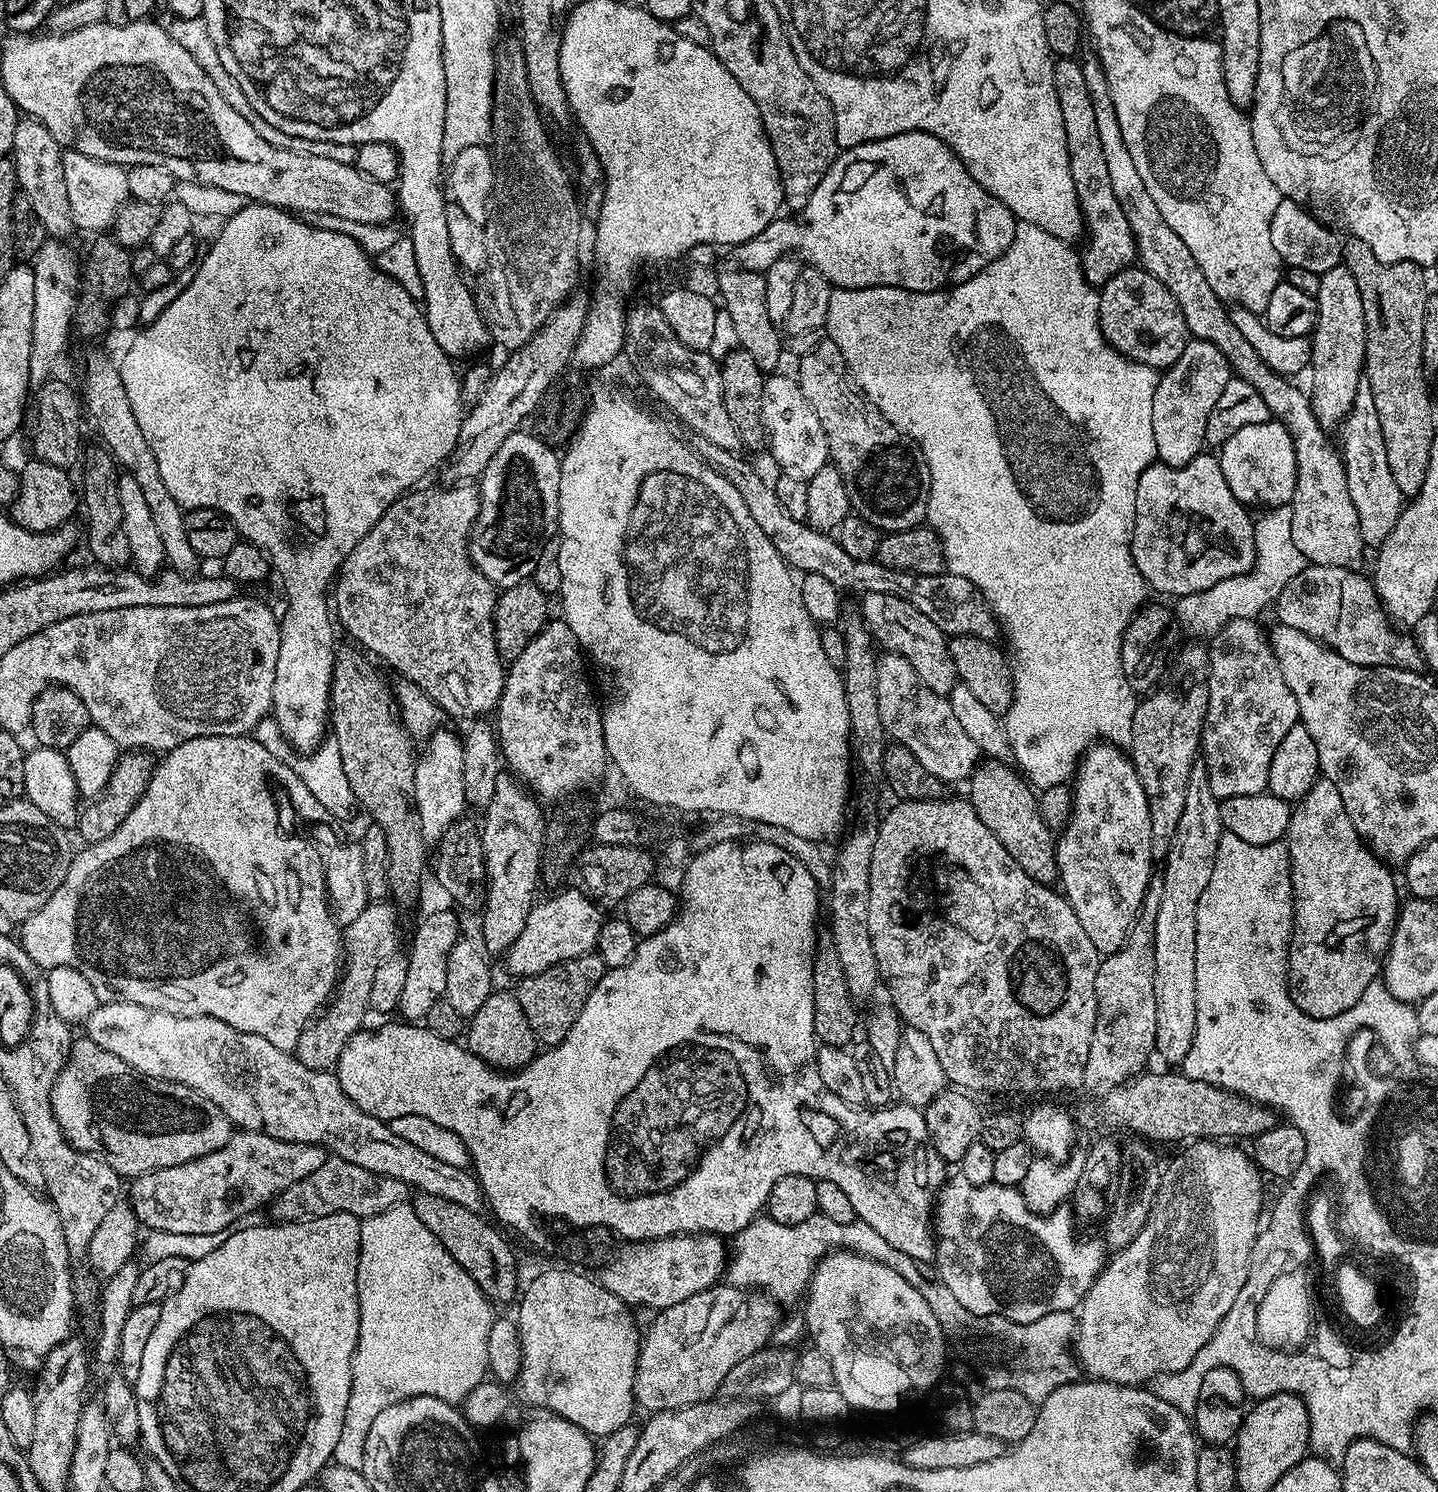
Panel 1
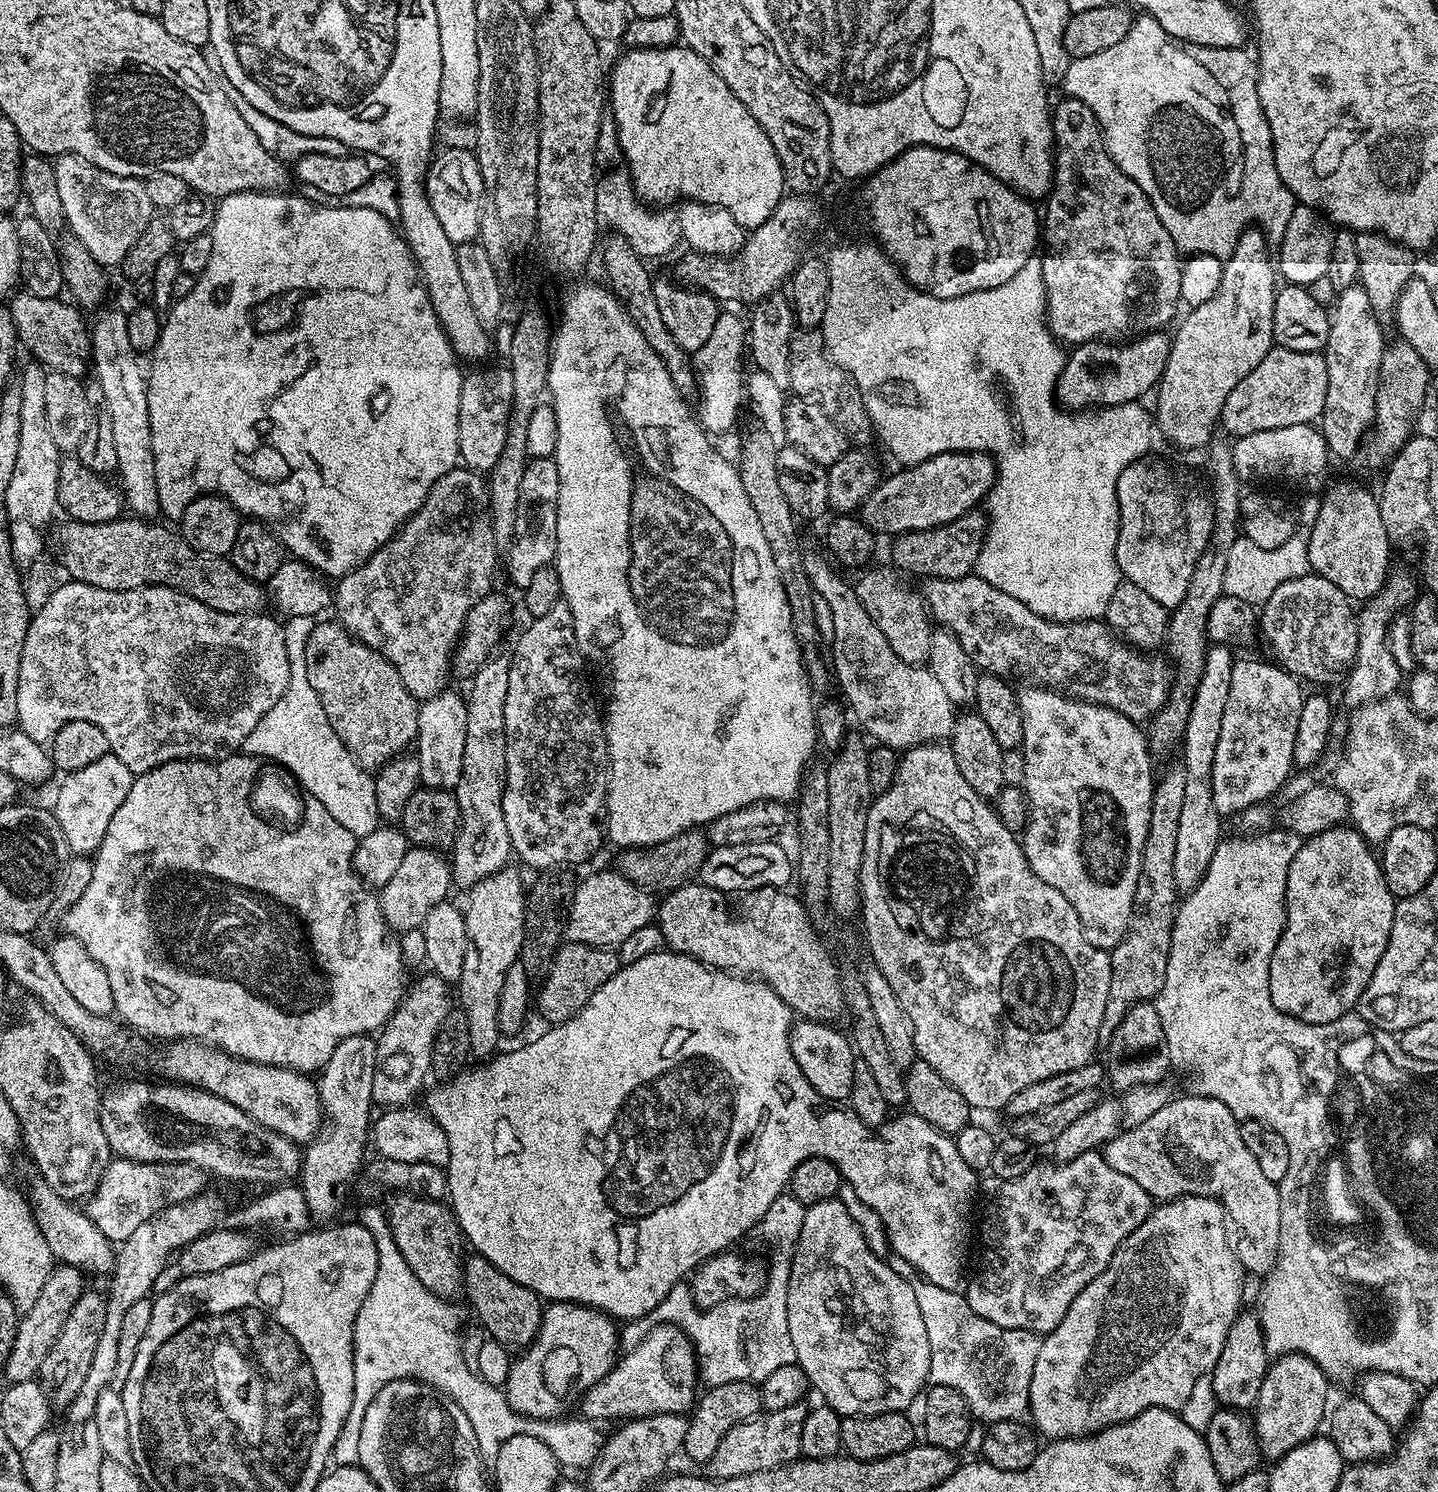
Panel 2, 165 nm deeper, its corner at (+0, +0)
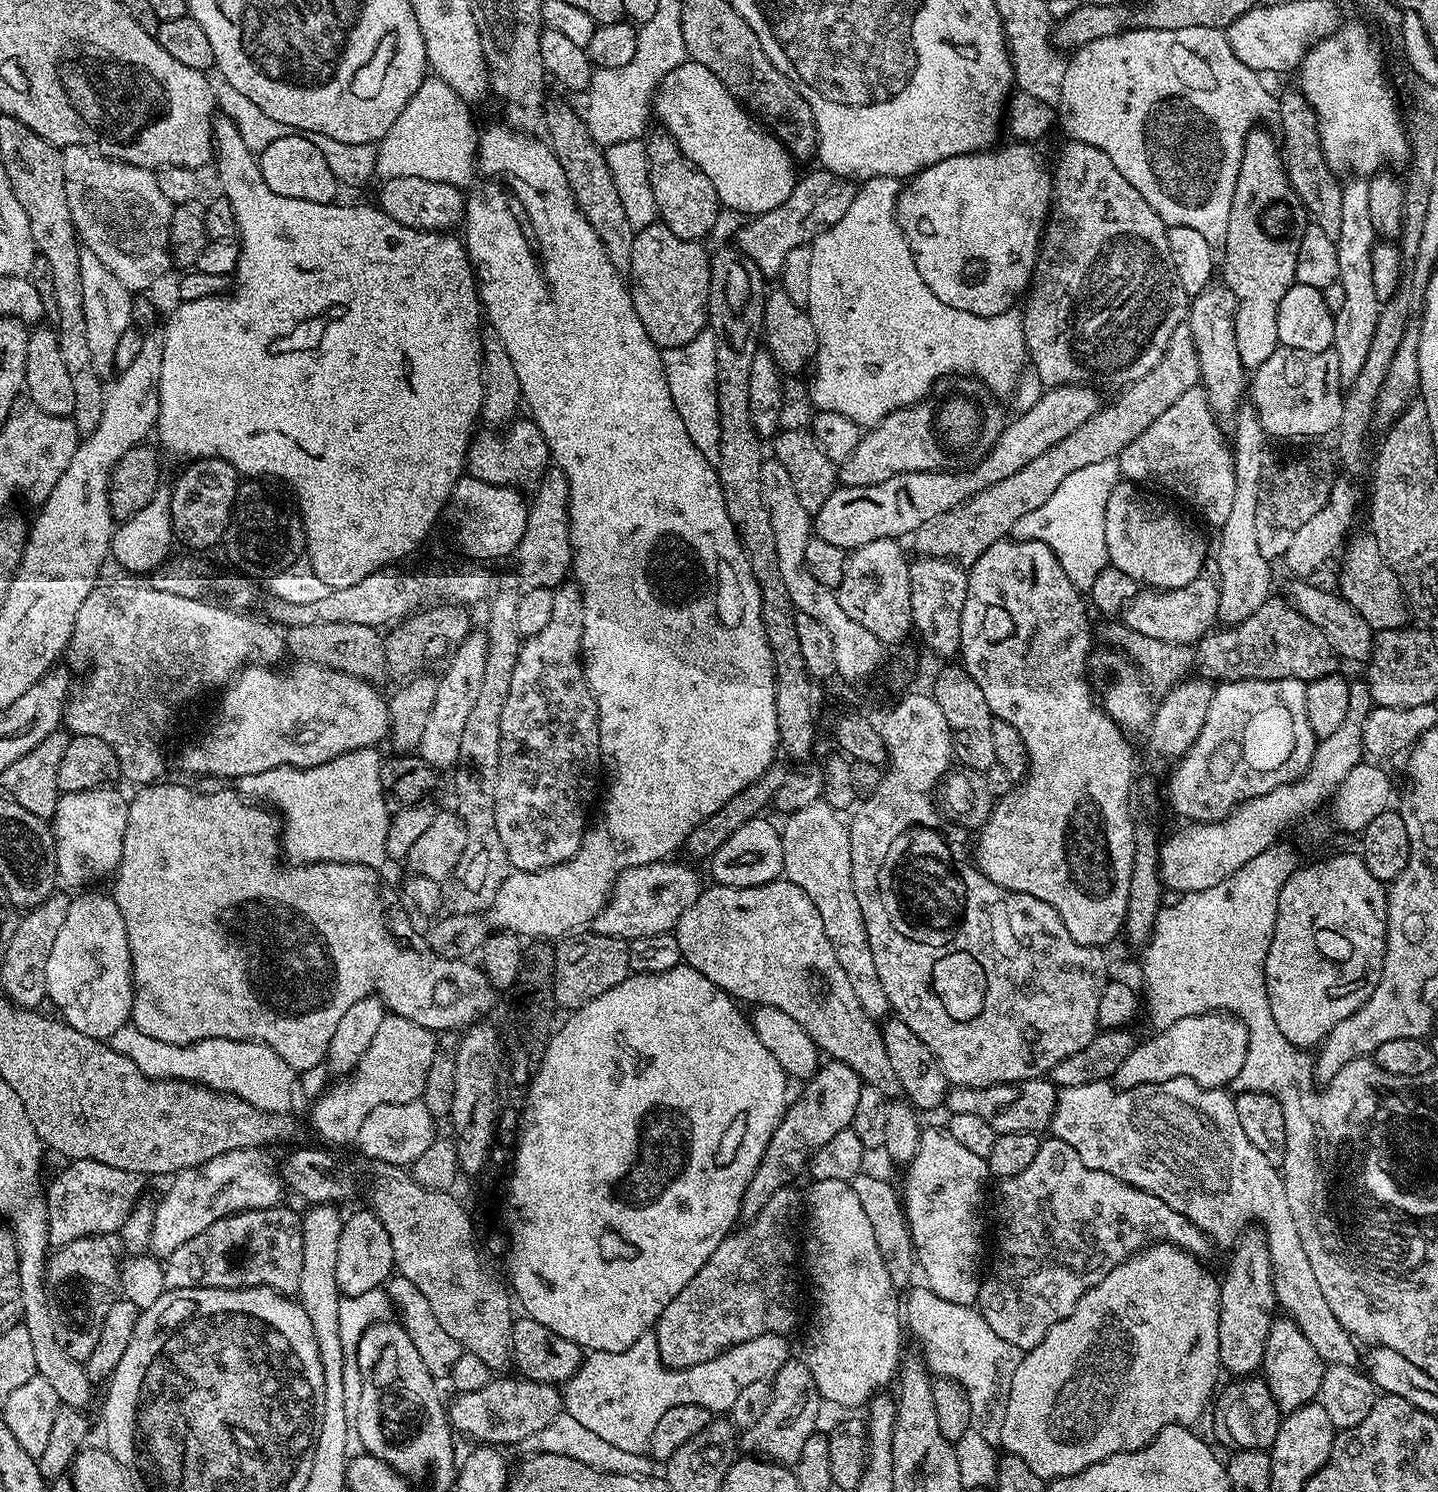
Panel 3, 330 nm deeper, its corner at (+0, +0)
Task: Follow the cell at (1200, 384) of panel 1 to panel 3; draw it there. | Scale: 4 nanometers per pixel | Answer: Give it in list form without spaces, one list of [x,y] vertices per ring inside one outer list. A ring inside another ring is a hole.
[[[1257,126],[1246,136],[1242,166],[1238,170],[1238,182],[1234,186],[1234,198],[1230,206],[1230,226],[1226,230],[1226,242],[1222,249],[1222,280],[1239,301],[1236,309],[1236,345],[1248,370],[1262,366],[1262,362],[1266,362],[1266,358],[1270,358],[1270,354],[1281,347],[1278,338],[1278,302],[1282,302],[1286,290],[1290,290],[1290,286],[1296,283],[1298,242],[1306,227],[1304,206],[1284,171],[1277,137],[1275,140],[1264,128],[1267,127]]]

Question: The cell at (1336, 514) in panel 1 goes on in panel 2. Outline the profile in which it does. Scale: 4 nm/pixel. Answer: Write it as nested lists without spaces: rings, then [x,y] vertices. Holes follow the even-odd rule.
[[[1334,484],[1323,493],[1324,501],[1308,532],[1308,566],[1315,575],[1334,582],[1349,600],[1367,602],[1377,596],[1388,581],[1388,563],[1392,560],[1394,544],[1388,539],[1386,525],[1382,523],[1379,499],[1354,484]]]

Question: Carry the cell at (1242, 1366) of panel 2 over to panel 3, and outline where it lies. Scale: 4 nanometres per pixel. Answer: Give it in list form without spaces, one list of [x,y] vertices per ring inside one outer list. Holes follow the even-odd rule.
[[[1249,1226],[1236,1237],[1228,1260],[1228,1269],[1220,1286],[1220,1317],[1218,1318],[1218,1354],[1220,1367],[1233,1377],[1251,1376],[1264,1363],[1266,1338],[1277,1311],[1272,1285],[1272,1263],[1268,1253],[1268,1239],[1259,1227]]]

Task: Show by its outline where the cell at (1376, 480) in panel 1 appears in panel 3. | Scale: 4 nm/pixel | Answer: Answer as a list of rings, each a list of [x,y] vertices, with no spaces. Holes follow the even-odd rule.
[[[1348,178],[1342,184],[1342,230],[1336,239],[1338,250],[1338,281],[1346,290],[1342,310],[1335,314],[1334,342],[1332,348],[1338,354],[1338,374],[1341,385],[1350,386],[1370,354],[1370,342],[1374,342],[1374,326],[1378,326],[1382,298],[1374,294],[1374,268],[1372,247],[1378,242],[1374,222],[1370,222],[1370,190],[1368,180]]]

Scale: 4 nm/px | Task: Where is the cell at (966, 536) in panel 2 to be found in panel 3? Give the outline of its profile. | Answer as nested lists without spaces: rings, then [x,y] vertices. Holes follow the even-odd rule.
[[[1182,323],[1178,326],[1178,330],[1174,330],[1174,334],[1170,334],[1170,342],[1162,354],[1162,360],[1158,362],[1158,366],[1154,366],[1154,370],[1150,370],[1150,374],[1127,385],[1121,391],[1124,393],[1109,408],[1108,405],[1101,407],[1100,411],[1086,418],[1086,422],[1082,422],[1082,426],[1078,426],[1074,434],[1066,434],[1066,438],[1050,446],[1046,454],[1038,454],[1038,458],[1022,466],[1018,474],[1010,474],[1010,478],[1002,478],[1002,482],[994,482],[994,486],[986,486],[986,490],[974,494],[965,504],[959,504],[954,510],[923,524],[911,537],[910,543],[913,550],[920,556],[936,556],[939,560],[953,560],[961,566],[971,566],[975,560],[982,558],[982,554],[986,554],[986,550],[990,550],[990,546],[994,546],[994,542],[1011,537],[1012,528],[1018,522],[1018,518],[1042,506],[1042,502],[1046,502],[1046,498],[1050,498],[1050,494],[1054,494],[1054,490],[1058,490],[1058,486],[1067,476],[1074,474],[1074,470],[1083,470],[1086,466],[1116,460],[1120,452],[1126,450],[1126,446],[1130,446],[1130,442],[1134,442],[1134,438],[1138,438],[1138,434],[1142,434],[1146,426],[1150,426],[1150,422],[1155,422],[1159,416],[1166,414],[1166,410],[1170,410],[1170,406],[1174,406],[1174,402],[1178,402],[1178,398],[1182,398],[1186,390],[1197,387],[1199,382],[1198,350],[1194,346],[1194,338],[1190,334],[1187,323]]]

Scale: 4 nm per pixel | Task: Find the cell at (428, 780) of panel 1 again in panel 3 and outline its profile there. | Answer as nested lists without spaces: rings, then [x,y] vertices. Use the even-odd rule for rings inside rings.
[[[474,630],[464,639],[462,646],[453,652],[447,661],[448,669],[437,679],[438,694],[434,694],[434,711],[422,734],[422,742],[418,756],[423,763],[430,767],[443,770],[455,769],[458,762],[458,750],[462,750],[462,733],[466,726],[466,718],[474,702],[478,702],[478,694],[482,687],[482,676],[486,674],[486,650],[488,637],[483,631]]]

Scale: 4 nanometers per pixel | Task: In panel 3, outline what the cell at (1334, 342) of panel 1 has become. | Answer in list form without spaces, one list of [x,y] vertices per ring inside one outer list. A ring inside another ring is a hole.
[[[1292,90],[1284,97],[1279,97],[1279,120],[1280,128],[1284,131],[1282,159],[1290,186],[1299,196],[1311,223],[1317,224],[1331,240],[1336,241],[1342,230],[1342,184],[1337,173],[1326,162],[1324,147],[1320,144],[1320,131],[1316,129],[1316,115],[1310,102],[1306,102],[1299,90]]]

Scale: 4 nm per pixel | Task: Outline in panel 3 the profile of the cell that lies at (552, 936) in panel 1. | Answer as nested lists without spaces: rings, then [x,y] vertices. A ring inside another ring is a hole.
[[[672,863],[643,864],[621,872],[603,910],[592,921],[591,931],[597,936],[609,936],[629,942],[646,938],[650,934],[672,932],[678,918],[682,918],[682,914],[686,914],[686,910],[694,906],[702,891],[700,876],[694,869]]]

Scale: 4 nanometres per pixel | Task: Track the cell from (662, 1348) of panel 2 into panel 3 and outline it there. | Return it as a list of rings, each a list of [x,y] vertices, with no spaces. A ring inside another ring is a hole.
[[[494,1378],[482,1390],[461,1392],[456,1401],[447,1405],[448,1423],[457,1433],[469,1436],[480,1444],[520,1444],[523,1440],[531,1441],[539,1432],[544,1432],[562,1413],[562,1392],[557,1385],[543,1384],[523,1378],[516,1380],[500,1380]]]

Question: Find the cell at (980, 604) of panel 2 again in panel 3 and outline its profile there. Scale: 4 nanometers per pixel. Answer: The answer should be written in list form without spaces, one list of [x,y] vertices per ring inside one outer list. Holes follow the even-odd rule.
[[[1270,598],[1246,622],[1229,627],[1224,632],[1213,631],[1191,644],[1163,644],[1156,638],[1146,638],[1146,634],[1138,634],[1130,630],[1122,622],[1108,622],[1098,636],[1108,644],[1113,644],[1120,652],[1125,652],[1127,659],[1146,677],[1149,685],[1157,684],[1160,690],[1167,690],[1174,684],[1179,684],[1189,674],[1199,673],[1205,680],[1213,682],[1227,682],[1230,680],[1317,680],[1323,676],[1333,675],[1337,671],[1338,655],[1332,644],[1327,640],[1326,634],[1318,626],[1311,624],[1298,609],[1294,608],[1287,599],[1276,600]]]

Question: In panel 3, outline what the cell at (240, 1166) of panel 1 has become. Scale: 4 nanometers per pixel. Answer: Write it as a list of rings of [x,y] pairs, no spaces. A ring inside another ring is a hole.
[[[74,1160],[65,1165],[46,1188],[49,1245],[57,1249],[83,1236],[108,1238],[111,1232],[119,1233],[132,1209],[141,1203],[145,1177],[93,1160]]]

